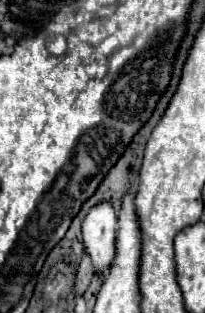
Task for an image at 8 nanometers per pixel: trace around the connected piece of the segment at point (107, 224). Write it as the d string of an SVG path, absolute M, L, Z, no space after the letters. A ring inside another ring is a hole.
M110 202L94 206L82 222L86 252L90 254L94 272L98 276L104 276L104 272L108 272L110 264L114 262L116 230L118 230L116 214Z

